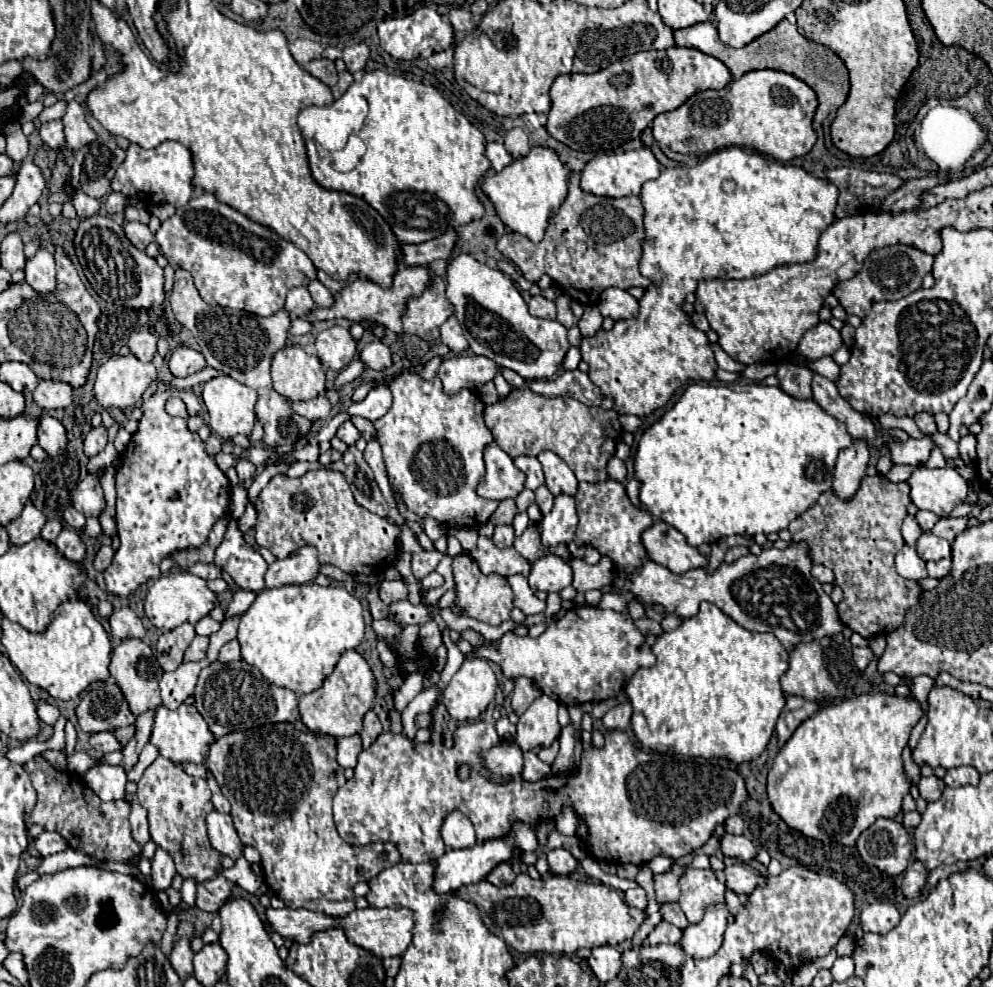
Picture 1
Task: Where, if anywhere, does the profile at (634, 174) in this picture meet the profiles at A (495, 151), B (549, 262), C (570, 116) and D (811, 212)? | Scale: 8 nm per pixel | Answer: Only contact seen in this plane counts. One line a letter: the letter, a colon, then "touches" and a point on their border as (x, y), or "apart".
A: apart
B: touches (599, 195)
C: touches (605, 153)
D: touches (649, 180)

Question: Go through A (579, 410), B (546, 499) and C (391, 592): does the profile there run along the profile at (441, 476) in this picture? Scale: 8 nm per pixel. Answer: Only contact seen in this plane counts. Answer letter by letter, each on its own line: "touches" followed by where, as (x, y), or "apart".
A: touches (485, 424)
B: apart
C: apart

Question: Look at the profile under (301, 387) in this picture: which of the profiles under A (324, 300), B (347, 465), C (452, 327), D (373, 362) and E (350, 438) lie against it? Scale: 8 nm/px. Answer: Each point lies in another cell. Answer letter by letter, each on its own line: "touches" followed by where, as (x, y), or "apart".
A: apart
B: apart
C: apart
D: apart
E: apart

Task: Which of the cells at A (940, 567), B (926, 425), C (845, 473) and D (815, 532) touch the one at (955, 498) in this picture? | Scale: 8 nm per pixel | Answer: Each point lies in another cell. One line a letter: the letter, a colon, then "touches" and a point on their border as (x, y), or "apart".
A: apart
B: apart
C: apart
D: touches (909, 491)

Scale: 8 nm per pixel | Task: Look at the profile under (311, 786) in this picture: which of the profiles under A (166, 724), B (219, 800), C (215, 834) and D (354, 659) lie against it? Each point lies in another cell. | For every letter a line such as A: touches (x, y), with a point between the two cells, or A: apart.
A: touches (208, 750)
B: touches (221, 790)
C: touches (236, 830)
D: touches (328, 735)

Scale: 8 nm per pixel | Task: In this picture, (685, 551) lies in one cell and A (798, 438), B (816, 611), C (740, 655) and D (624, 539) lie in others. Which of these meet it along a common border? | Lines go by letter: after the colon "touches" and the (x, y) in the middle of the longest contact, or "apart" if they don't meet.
A: touches (677, 530)
B: touches (671, 570)
C: apart
D: touches (642, 539)

